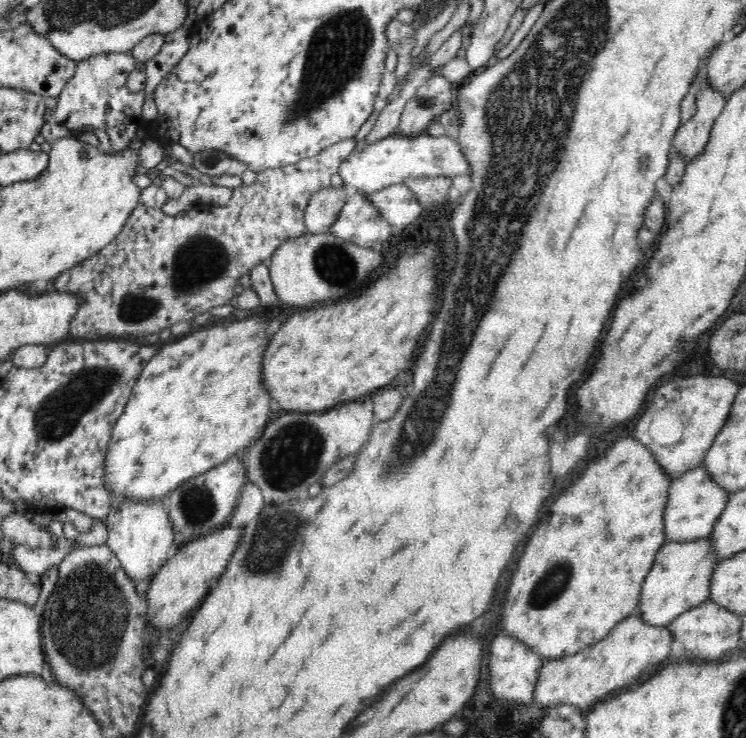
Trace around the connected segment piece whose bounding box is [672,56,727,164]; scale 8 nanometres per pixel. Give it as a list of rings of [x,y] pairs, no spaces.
[[[710,56],[702,58],[702,63],[692,82],[694,92],[698,90],[695,113],[688,122],[680,124],[672,140],[673,151],[685,160],[685,164],[690,164],[696,156],[704,154],[704,147],[708,142],[712,125],[727,101],[723,94],[718,94],[716,90],[712,89],[708,81],[706,64],[709,59]]]

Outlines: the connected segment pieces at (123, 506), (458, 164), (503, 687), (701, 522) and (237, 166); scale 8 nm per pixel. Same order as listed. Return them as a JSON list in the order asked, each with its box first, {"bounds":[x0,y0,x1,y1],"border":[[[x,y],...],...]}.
[{"bounds":[104,495,174,582],"border":[[[116,495],[111,503],[109,514],[104,518],[108,538],[106,544],[118,557],[128,576],[136,582],[151,580],[166,562],[170,548],[174,544],[173,525],[168,517],[166,505],[161,500],[131,500]]]},{"bounds":[340,131,468,193],"border":[[[449,131],[438,137],[392,135],[354,150],[340,166],[343,186],[349,192],[371,193],[387,186],[400,185],[409,178],[438,178],[460,176],[468,172],[468,162],[454,134]]]},{"bounds":[490,636,543,702],"border":[[[496,636],[492,640],[490,662],[490,684],[498,698],[516,700],[516,702],[532,702],[534,690],[539,678],[539,670],[543,664],[542,657],[536,651],[525,646],[523,642],[512,636]]]},{"bounds":[664,463,730,542],"border":[[[700,463],[696,468],[672,479],[664,514],[665,541],[696,542],[709,538],[717,519],[724,513],[730,493],[716,483],[708,469]]]},{"bounds":[194,151,248,176],"border":[[[203,151],[194,155],[194,167],[209,176],[222,176],[223,174],[241,175],[248,166],[238,160],[228,157],[222,151]]]}]

